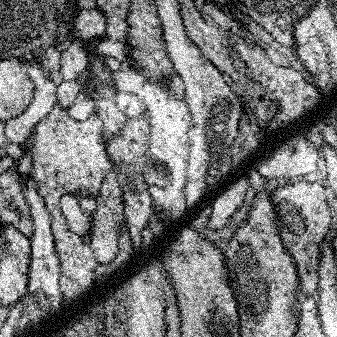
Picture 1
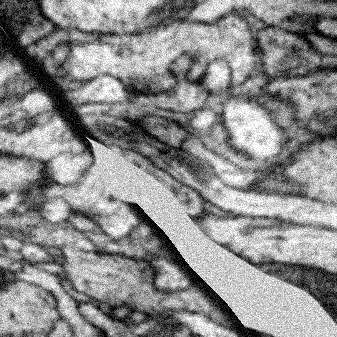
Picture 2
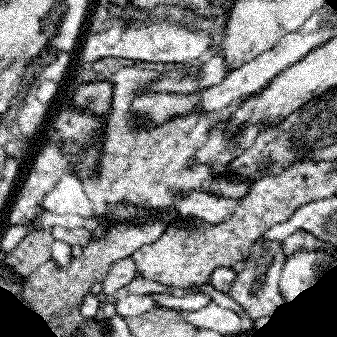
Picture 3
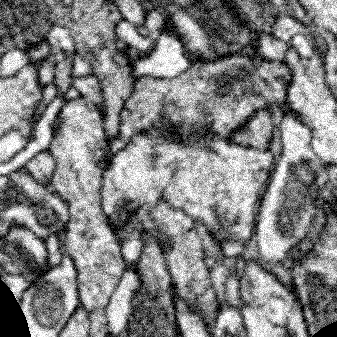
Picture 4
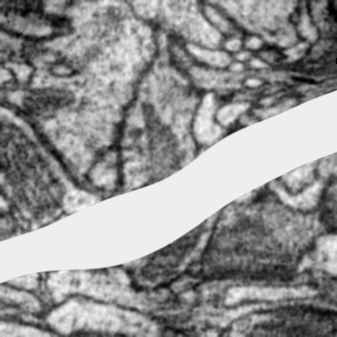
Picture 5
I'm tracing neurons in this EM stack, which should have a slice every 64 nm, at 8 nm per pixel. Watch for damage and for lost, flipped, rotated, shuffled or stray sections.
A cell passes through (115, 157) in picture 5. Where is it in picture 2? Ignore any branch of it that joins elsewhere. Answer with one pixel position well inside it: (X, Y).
(169, 133)

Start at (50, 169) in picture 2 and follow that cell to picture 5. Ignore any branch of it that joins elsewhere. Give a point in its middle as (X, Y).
(204, 128)

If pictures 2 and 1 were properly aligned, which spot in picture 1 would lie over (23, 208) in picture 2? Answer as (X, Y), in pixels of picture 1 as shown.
(121, 70)

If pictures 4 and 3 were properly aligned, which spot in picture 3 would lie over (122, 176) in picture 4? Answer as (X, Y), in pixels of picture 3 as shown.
(200, 197)

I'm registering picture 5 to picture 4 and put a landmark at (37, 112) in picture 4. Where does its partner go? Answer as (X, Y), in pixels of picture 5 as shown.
(241, 12)

